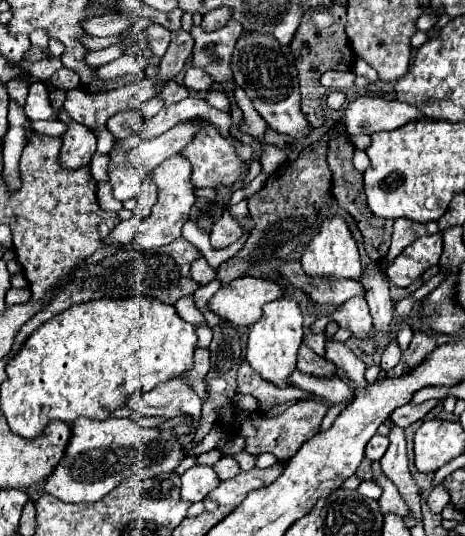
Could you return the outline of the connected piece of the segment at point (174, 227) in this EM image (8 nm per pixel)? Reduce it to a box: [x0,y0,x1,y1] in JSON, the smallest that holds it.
[125,153,195,251]

